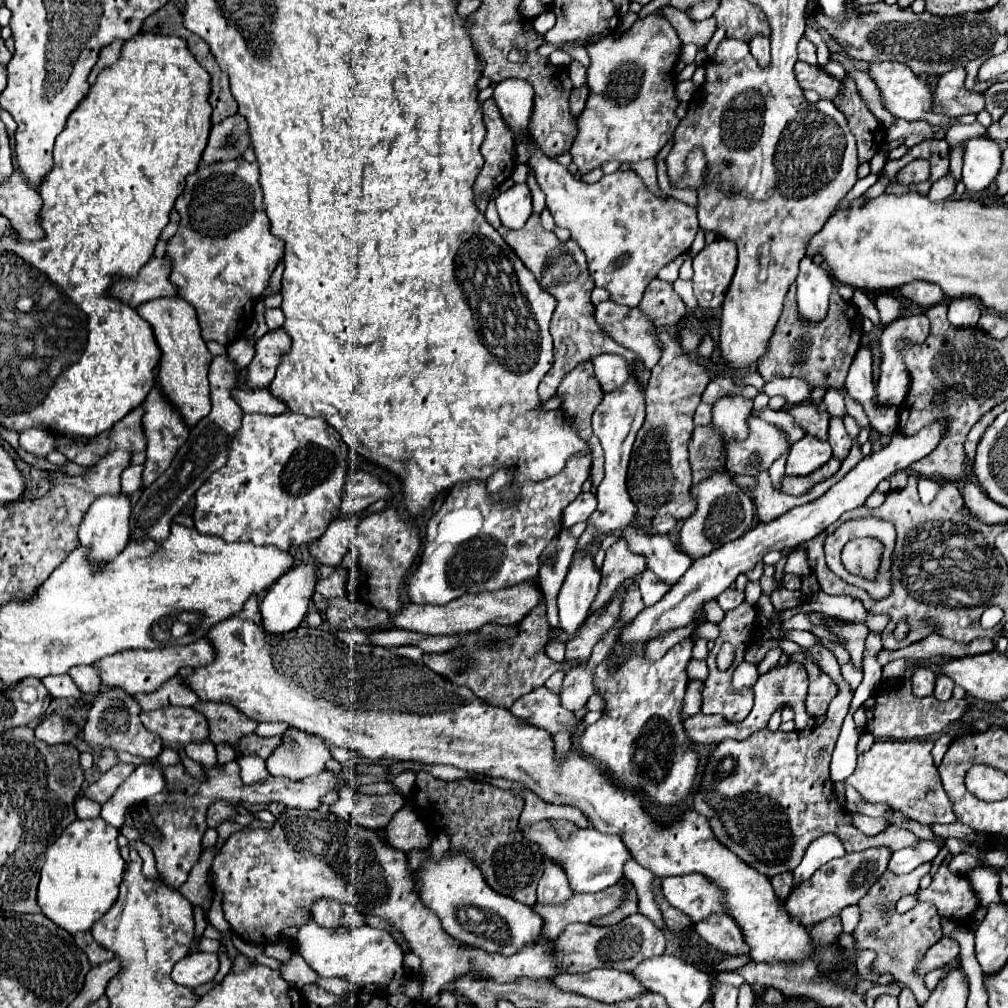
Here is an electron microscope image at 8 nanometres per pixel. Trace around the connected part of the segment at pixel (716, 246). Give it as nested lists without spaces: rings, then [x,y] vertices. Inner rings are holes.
[[[718,239],[706,245],[694,259],[694,295],[704,309],[716,309],[724,301],[724,293],[736,269],[736,245]]]

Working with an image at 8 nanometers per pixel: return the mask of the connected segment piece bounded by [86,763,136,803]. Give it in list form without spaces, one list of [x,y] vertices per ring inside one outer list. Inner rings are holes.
[[[118,763],[112,769],[108,769],[96,783],[92,783],[86,789],[86,797],[98,801],[98,803],[106,803],[112,793],[116,793],[118,785],[122,785],[122,781],[126,781],[126,777],[134,771],[136,767],[132,763]]]

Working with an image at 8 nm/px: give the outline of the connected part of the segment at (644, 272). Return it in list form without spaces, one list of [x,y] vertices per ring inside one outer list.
[[[516,135],[514,139],[516,139],[516,143],[528,145],[528,155],[530,155],[528,167],[532,167],[538,185],[546,193],[546,207],[550,209],[556,225],[568,229],[572,239],[584,251],[586,261],[588,261],[588,273],[590,273],[592,281],[596,283],[596,287],[606,289],[610,293],[612,301],[616,301],[620,305],[636,307],[642,299],[644,289],[648,287],[648,283],[652,279],[656,279],[658,271],[666,263],[674,261],[678,255],[682,255],[684,251],[690,249],[690,245],[696,237],[696,231],[698,231],[696,209],[674,197],[666,197],[666,199],[658,197],[644,185],[644,181],[634,171],[616,171],[612,175],[604,175],[594,185],[582,183],[582,181],[574,179],[566,167],[562,167],[554,159],[546,157],[538,149],[538,145],[534,145],[534,141],[530,141],[530,135]]]

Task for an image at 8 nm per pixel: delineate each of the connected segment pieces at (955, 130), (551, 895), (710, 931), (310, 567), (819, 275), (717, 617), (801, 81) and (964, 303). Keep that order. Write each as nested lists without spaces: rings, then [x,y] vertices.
[[[977,121],[970,125],[956,124],[947,131],[945,139],[950,145],[954,145],[972,137],[985,135],[986,130],[987,129]]]
[[[544,855],[544,873],[538,881],[538,903],[540,905],[562,905],[566,903],[574,891],[570,889],[570,881],[566,873],[562,873],[562,867],[558,867],[556,861],[550,861]]]
[[[712,915],[696,923],[698,935],[714,949],[728,955],[748,955],[748,945],[740,925],[730,915]]]
[[[302,563],[292,567],[286,575],[282,575],[266,593],[262,605],[260,605],[260,613],[262,613],[262,625],[268,633],[286,633],[296,629],[304,615],[308,613],[308,605],[310,599],[316,591],[316,581],[318,581],[318,565],[316,563]]]
[[[812,257],[800,261],[800,273],[796,279],[798,285],[798,313],[808,321],[820,321],[828,311],[828,297],[832,293],[832,277],[826,269],[816,265]]]
[[[712,599],[712,601],[708,601],[706,605],[704,605],[704,611],[706,611],[706,619],[708,621],[712,621],[712,623],[718,623],[718,621],[722,621],[722,617],[724,617],[724,611],[720,609],[720,605]]]
[[[796,61],[794,65],[796,81],[802,89],[814,89],[822,99],[834,99],[840,93],[840,81],[828,75],[818,65],[806,65],[804,61]]]
[[[952,299],[948,305],[948,321],[954,327],[974,327],[980,317],[980,307],[974,299]]]

